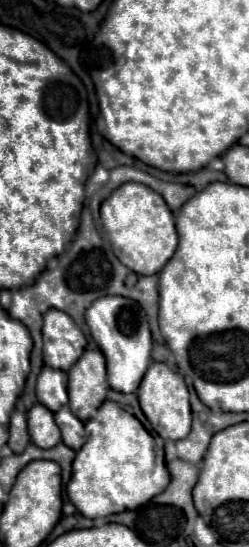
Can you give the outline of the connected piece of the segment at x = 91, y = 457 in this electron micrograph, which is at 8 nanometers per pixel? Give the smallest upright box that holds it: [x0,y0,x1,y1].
[66,401,160,519]

